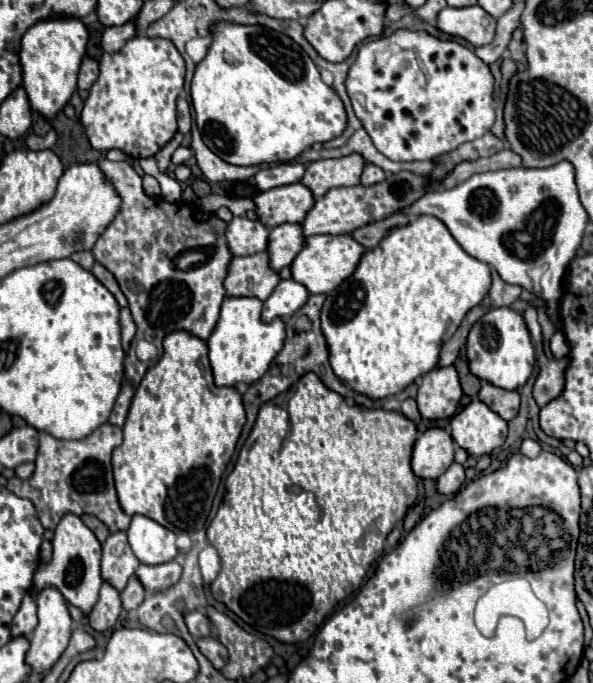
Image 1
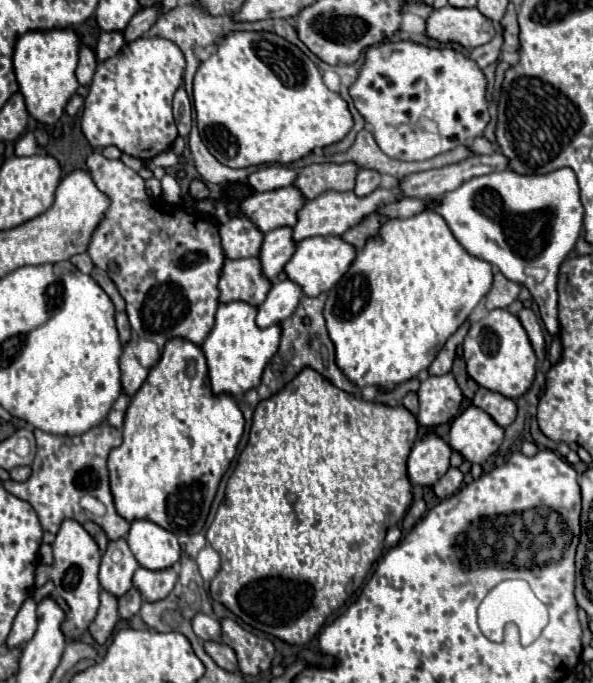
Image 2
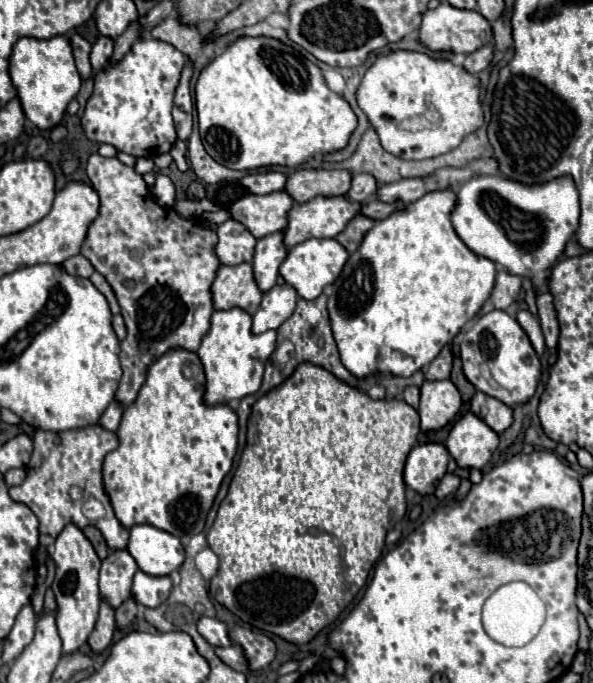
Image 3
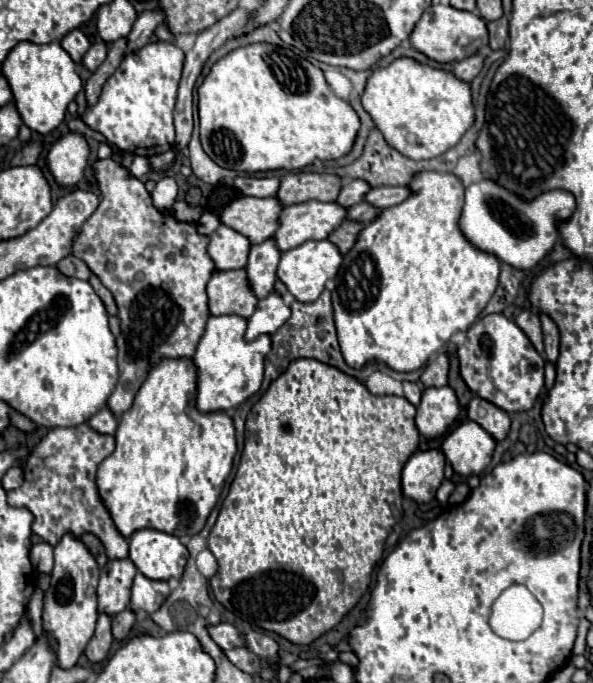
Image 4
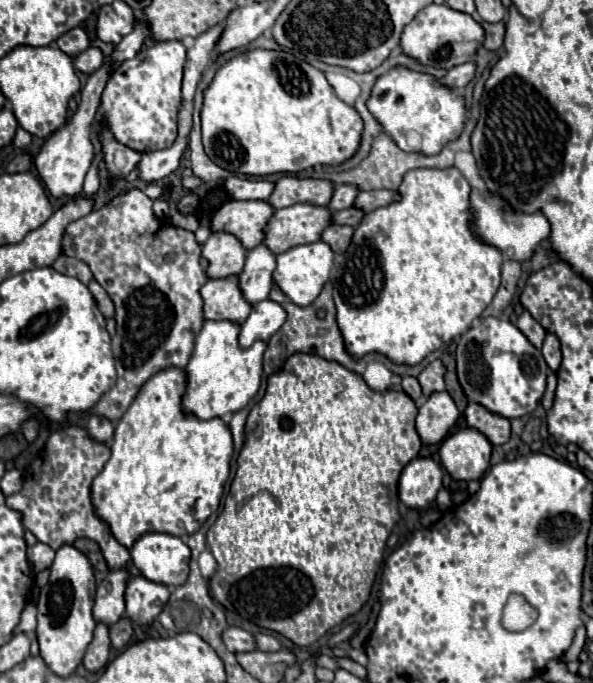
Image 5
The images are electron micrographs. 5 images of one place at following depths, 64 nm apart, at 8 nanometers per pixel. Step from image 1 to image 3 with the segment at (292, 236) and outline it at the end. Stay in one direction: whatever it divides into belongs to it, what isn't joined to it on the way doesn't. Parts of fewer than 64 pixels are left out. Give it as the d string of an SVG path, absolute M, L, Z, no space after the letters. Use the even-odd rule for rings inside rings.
M274 232L258 240L254 248L252 268L256 284L262 292L268 292L278 278L278 266L286 258L286 248L282 244L282 232Z

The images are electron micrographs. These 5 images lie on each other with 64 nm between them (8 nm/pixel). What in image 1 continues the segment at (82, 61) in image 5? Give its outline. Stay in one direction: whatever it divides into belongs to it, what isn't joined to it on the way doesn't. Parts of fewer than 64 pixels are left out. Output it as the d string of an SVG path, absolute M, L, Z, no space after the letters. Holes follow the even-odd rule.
M134 20L124 24L124 26L112 26L106 28L102 34L102 50L104 52L118 52L126 40L136 36L136 28L134 28Z

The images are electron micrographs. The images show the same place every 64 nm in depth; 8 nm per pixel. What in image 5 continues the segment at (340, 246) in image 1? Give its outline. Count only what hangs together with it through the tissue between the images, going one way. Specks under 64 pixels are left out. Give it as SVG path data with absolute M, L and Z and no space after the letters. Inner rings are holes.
M312 242L312 244L302 244L296 248L290 248L288 252L276 256L276 270L272 274L274 284L296 304L296 306L308 306L312 304L324 282L330 278L330 270L334 264L334 252L330 250L328 244L324 242Z

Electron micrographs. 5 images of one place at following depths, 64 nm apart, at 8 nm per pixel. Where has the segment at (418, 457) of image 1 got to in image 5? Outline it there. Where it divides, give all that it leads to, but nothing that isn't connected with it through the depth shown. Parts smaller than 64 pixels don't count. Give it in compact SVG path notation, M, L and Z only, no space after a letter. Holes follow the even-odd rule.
M414 458L400 474L398 498L408 508L428 508L442 488L442 466L432 458Z

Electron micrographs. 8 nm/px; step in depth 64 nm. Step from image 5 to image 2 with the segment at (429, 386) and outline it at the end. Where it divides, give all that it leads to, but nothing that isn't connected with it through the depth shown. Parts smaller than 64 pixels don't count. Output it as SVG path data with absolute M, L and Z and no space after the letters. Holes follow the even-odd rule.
M468 324L460 326L450 338L448 342L444 344L444 348L440 350L440 354L436 356L436 360L432 362L432 366L428 368L428 374L430 376L444 376L452 370L452 362L454 362L454 356L456 356L456 348L462 344L462 338L466 336L468 332Z

